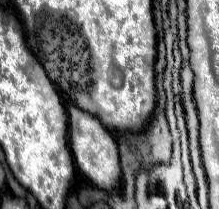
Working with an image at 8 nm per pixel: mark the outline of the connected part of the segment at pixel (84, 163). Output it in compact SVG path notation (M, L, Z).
M76 105L68 107L68 123L70 123L70 149L74 155L74 161L78 169L100 189L104 191L114 191L122 179L122 169L120 169L120 155L118 155L118 145L110 131L90 113L82 111Z

